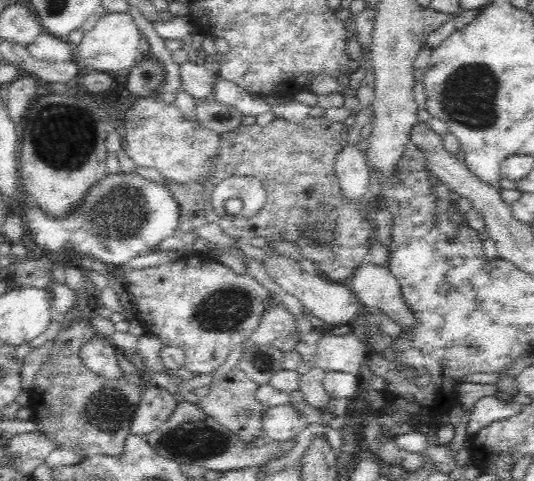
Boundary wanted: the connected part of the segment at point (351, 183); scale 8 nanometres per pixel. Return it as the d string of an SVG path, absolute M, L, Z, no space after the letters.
M344 141L333 160L342 192L351 199L366 195L369 173L362 151L354 143Z

